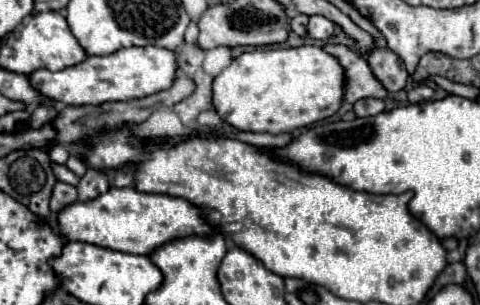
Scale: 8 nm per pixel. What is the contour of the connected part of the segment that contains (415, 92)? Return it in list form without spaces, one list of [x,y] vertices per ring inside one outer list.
[[[415,86],[411,92],[409,92],[409,102],[411,104],[417,104],[417,102],[425,102],[433,96],[433,90],[429,86]]]

